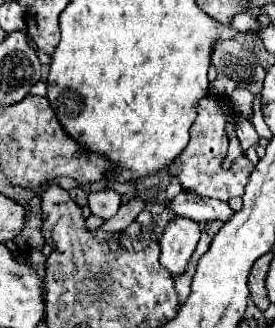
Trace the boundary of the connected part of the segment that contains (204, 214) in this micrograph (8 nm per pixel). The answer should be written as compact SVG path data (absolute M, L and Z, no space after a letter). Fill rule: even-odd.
M182 191L174 201L168 201L168 207L182 217L188 217L192 221L198 221L200 225L206 225L208 221L220 219L220 221L230 221L234 211L230 209L228 203L210 199L210 197L200 197L190 191Z

